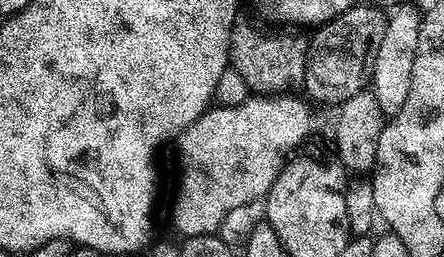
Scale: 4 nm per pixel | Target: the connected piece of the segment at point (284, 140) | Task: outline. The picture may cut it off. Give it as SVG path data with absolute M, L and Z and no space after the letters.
M250 95L239 105L211 107L176 138L182 178L174 197L174 225L182 232L183 238L217 234L228 211L265 198L282 166L287 164L289 153L309 135L310 124L314 121L310 114L311 102L294 96L298 95Z

